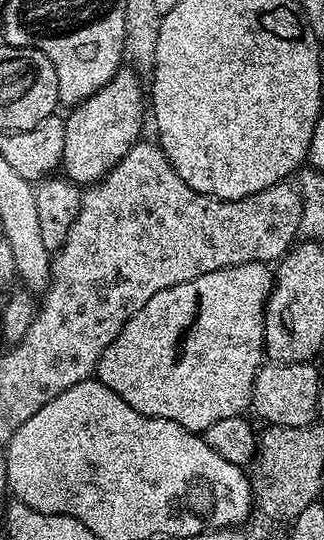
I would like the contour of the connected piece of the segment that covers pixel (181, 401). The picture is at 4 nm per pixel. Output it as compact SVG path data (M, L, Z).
M249 262L220 268L216 272L196 276L196 280L191 282L176 284L172 288L164 288L160 292L156 292L156 296L152 296L152 300L148 300L148 304L144 304L144 308L140 308L140 312L136 312L136 316L132 316L132 320L128 320L128 324L124 324L120 336L116 336L116 340L112 340L112 344L108 344L104 356L100 356L96 371L97 381L112 388L112 392L116 392L116 396L120 396L120 400L124 400L132 408L136 408L136 412L140 412L144 416L172 420L183 426L185 430L201 432L212 428L212 424L218 423L219 420L228 420L228 416L245 415L252 406L254 381L258 375L258 367L264 362L266 301L269 300L270 293L274 291L274 276L275 271L267 263Z

